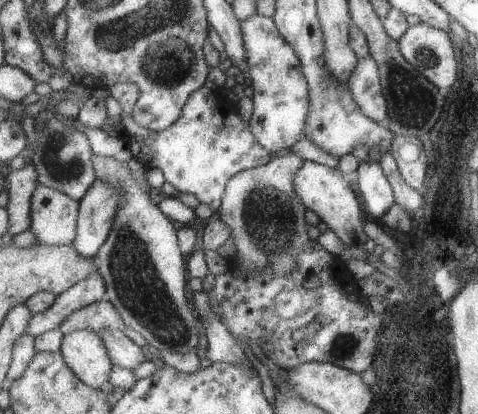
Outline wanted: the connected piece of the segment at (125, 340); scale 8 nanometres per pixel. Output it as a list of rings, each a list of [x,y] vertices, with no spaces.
[[[109,329],[100,333],[102,339],[106,342],[113,362],[118,367],[126,369],[135,369],[149,362],[151,359],[147,356],[145,348],[132,339],[128,334],[117,329]]]

